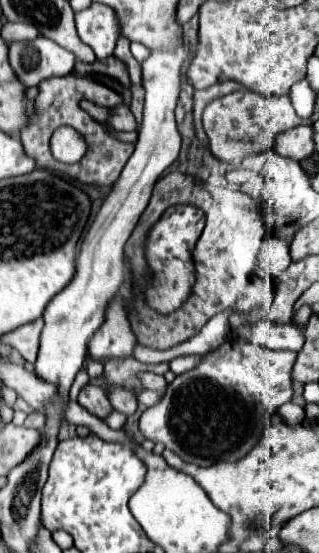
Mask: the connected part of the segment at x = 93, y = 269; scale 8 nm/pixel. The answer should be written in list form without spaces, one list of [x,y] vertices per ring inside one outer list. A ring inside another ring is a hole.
[[[181,44],[175,52],[153,52],[141,64],[143,66],[143,86],[145,86],[145,114],[135,144],[135,152],[125,164],[119,180],[113,184],[109,196],[105,198],[101,210],[97,212],[93,224],[89,226],[79,254],[73,280],[51,300],[43,312],[43,334],[41,348],[35,362],[35,372],[59,386],[61,396],[69,394],[69,388],[75,380],[75,374],[81,370],[87,354],[87,344],[93,332],[101,326],[107,304],[117,296],[119,286],[123,284],[123,246],[131,236],[141,212],[149,204],[151,190],[165,168],[169,168],[181,148],[181,136],[175,124],[175,104],[179,98],[179,82],[183,68],[189,60],[189,52]]]

